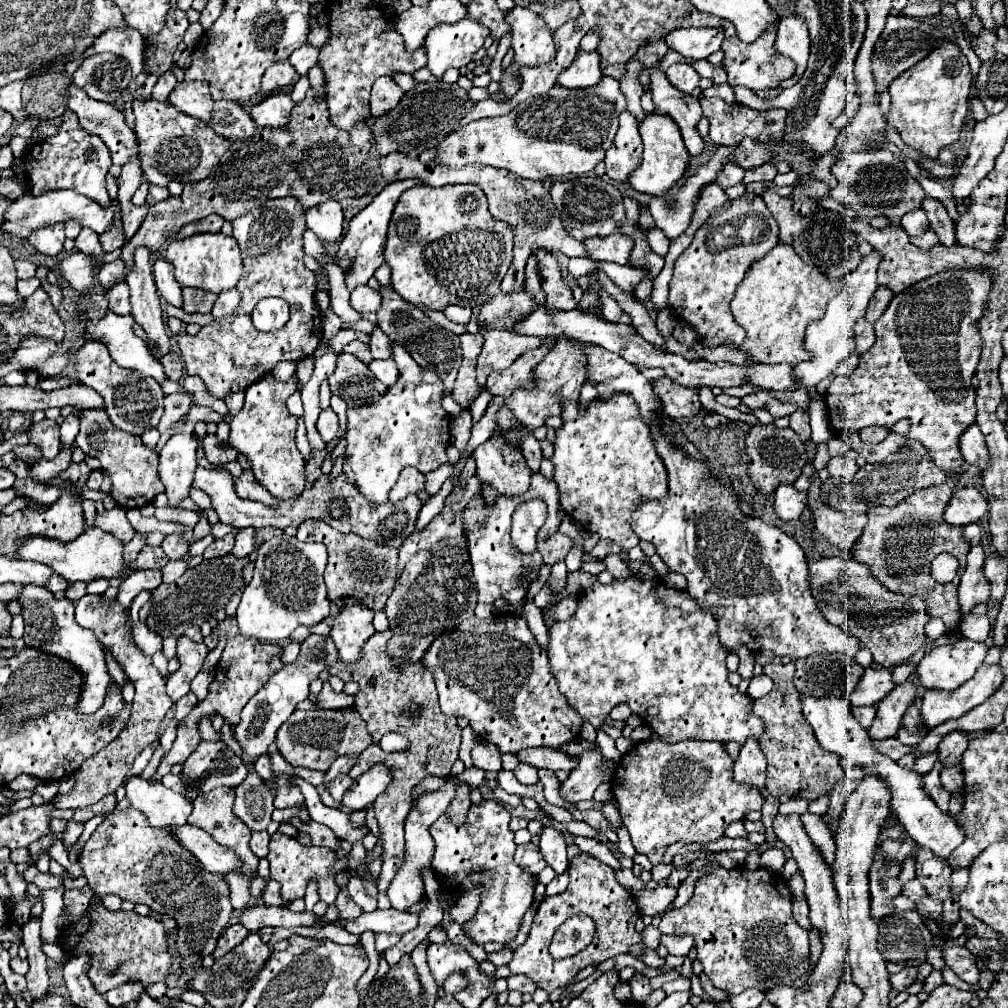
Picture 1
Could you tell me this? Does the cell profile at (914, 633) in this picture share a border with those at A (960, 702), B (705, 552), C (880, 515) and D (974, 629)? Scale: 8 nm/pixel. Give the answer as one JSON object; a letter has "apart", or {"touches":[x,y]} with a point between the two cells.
{"A":"apart","B":{"touches":[841,628]},"C":{"touches":[889,588]},"D":"apart"}

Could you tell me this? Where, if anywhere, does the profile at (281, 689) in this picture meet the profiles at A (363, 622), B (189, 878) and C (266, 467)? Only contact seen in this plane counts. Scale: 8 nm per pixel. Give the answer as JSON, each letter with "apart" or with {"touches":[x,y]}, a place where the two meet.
{"A":{"touches":[335,646]},"B":"apart","C":"apart"}

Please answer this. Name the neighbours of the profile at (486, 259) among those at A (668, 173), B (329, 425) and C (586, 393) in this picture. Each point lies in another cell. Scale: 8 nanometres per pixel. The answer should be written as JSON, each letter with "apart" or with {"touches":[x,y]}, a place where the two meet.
{"A":"apart","B":"apart","C":"apart"}

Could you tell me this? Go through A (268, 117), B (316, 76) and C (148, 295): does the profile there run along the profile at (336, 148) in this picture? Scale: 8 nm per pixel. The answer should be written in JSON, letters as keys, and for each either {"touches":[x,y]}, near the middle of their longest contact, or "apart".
{"A":{"touches":[285,125]},"B":{"touches":[316,90]},"C":{"touches":[134,252]}}

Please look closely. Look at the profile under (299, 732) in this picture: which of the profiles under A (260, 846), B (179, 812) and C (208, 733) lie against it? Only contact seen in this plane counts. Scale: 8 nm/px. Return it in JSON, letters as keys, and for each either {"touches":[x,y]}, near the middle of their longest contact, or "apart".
{"A":"apart","B":"apart","C":"apart"}

